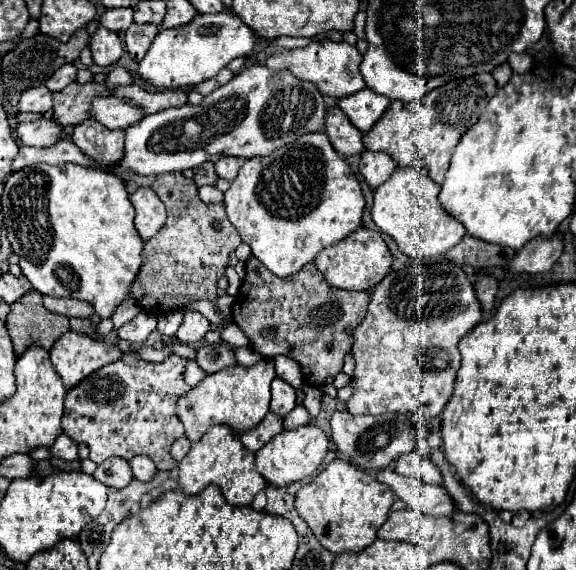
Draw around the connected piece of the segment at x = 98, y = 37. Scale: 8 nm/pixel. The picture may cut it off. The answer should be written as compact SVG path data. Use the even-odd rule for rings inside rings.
M102 26L92 34L90 50L92 50L92 56L94 56L94 64L98 64L98 66L114 64L124 52L118 34L112 32L112 30L106 30Z

